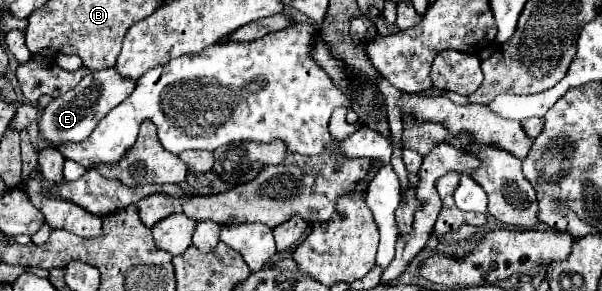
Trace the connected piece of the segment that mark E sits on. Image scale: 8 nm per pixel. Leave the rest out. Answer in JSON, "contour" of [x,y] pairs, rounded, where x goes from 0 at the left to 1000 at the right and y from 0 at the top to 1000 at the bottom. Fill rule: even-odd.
{"contour":[[[184,237],[154,244],[154,251],[141,258],[138,278],[121,313],[98,326],[71,375],[68,409],[65,409],[65,464],[75,485],[81,485],[85,505],[95,505],[101,491],[118,491],[118,485],[121,491],[141,485],[151,464],[151,450],[161,436],[164,409],[174,402],[204,340],[211,340],[211,326],[218,326],[221,299],[224,299],[221,271],[204,271],[201,258],[194,258]]]}

